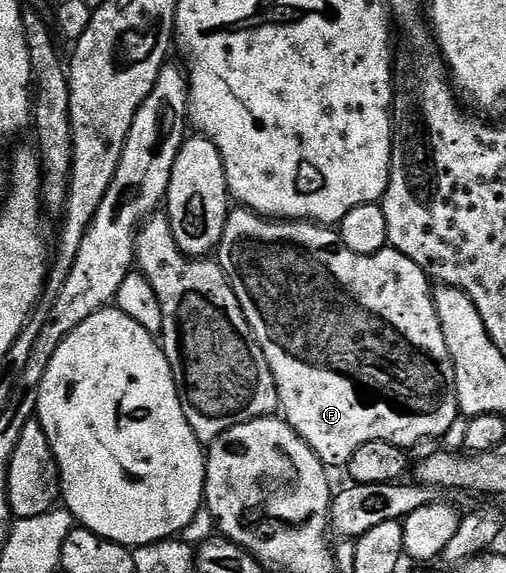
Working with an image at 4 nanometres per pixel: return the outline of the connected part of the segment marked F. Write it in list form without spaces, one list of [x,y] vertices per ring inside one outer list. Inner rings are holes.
[[[245,208],[231,209],[230,215],[226,217],[226,223],[224,224],[224,232],[222,233],[222,239],[218,242],[218,249],[216,251],[216,261],[222,270],[226,273],[226,278],[230,282],[230,286],[236,292],[238,297],[238,303],[240,308],[244,312],[244,316],[248,320],[248,324],[252,328],[254,338],[260,344],[260,348],[264,352],[264,356],[268,360],[270,365],[270,371],[272,376],[276,380],[276,388],[278,389],[278,405],[281,413],[284,415],[284,421],[288,423],[298,433],[304,441],[310,445],[312,452],[316,452],[316,456],[322,462],[322,465],[327,468],[333,468],[333,466],[345,467],[352,460],[352,456],[356,452],[356,448],[360,448],[364,444],[372,444],[373,442],[387,442],[393,446],[401,446],[403,448],[411,448],[417,442],[422,442],[425,438],[438,438],[441,434],[446,434],[454,426],[454,421],[460,418],[460,411],[458,408],[458,397],[456,396],[456,384],[454,383],[454,365],[450,359],[450,353],[448,352],[448,344],[444,344],[444,332],[440,328],[440,320],[436,316],[436,308],[434,307],[434,295],[431,287],[426,287],[427,283],[423,281],[421,277],[406,279],[409,276],[410,270],[415,269],[415,264],[412,260],[408,260],[408,256],[404,256],[401,250],[393,248],[387,248],[376,252],[375,254],[367,255],[357,254],[347,248],[342,243],[339,231],[329,226],[324,226],[316,222],[304,222],[301,220],[271,220],[269,218],[263,218],[261,214],[257,214],[255,210],[247,210]],[[366,262],[371,262],[376,269],[371,274],[366,274]]]

